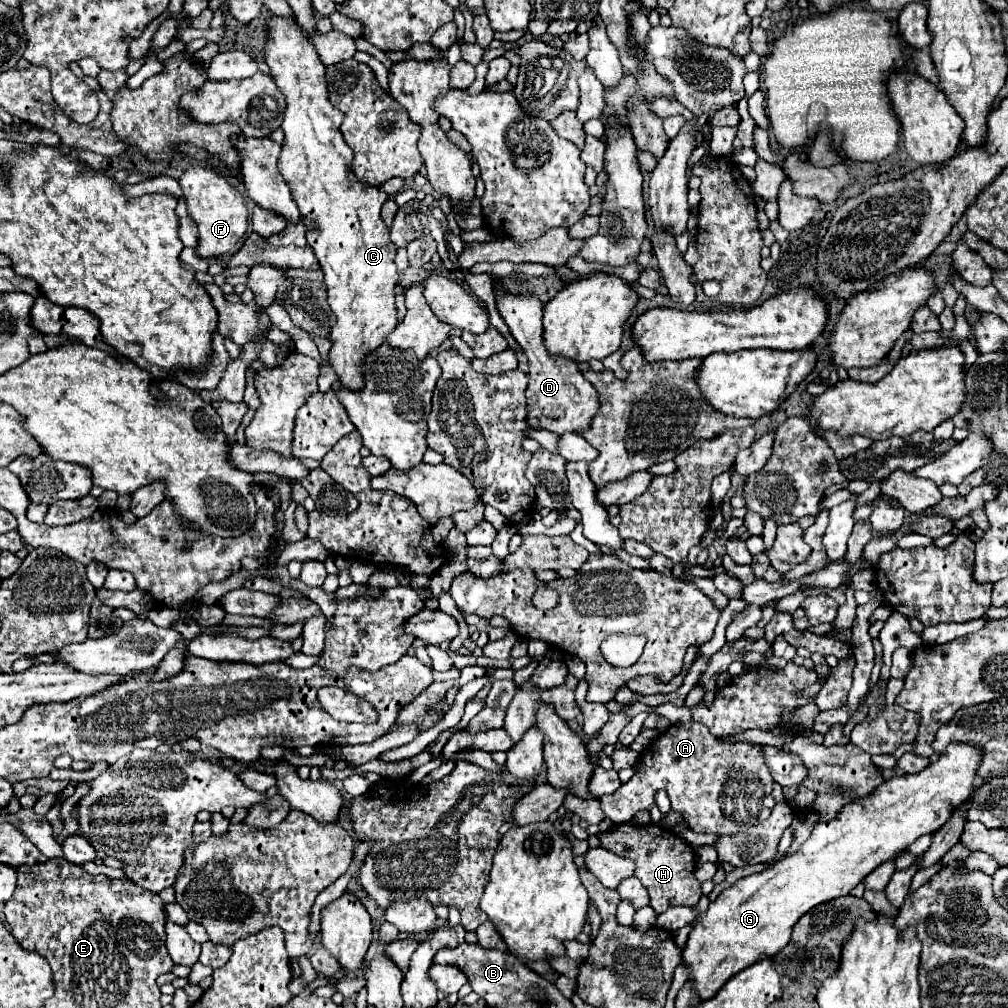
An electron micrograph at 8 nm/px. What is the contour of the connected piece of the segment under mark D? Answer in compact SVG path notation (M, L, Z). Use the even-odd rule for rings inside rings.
M495 277L495 305L501 319L509 325L511 335L523 347L529 359L529 387L527 387L527 423L533 429L551 433L585 431L599 411L599 397L591 383L581 375L577 363L565 357L553 357L543 345L543 303L535 295L511 295Z

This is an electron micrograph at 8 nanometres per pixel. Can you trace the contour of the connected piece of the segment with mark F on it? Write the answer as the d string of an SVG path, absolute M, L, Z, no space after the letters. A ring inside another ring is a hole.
M191 165L179 179L179 185L183 187L185 193L187 213L197 223L199 229L197 255L203 259L215 259L231 251L247 231L249 211L243 195L215 169L201 167L201 165Z

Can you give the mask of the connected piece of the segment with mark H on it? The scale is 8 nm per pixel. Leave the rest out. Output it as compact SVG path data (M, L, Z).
M619 825L615 833L601 833L601 847L635 861L635 877L651 895L651 907L655 913L665 913L671 907L695 907L701 899L701 883L695 879L695 853L673 831L659 825Z

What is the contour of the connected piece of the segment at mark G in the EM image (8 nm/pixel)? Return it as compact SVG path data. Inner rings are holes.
M951 743L935 761L931 761L921 773L891 777L885 781L873 795L857 799L845 805L835 819L821 821L813 829L811 837L799 847L799 851L783 857L773 863L769 869L743 877L735 885L727 887L717 901L709 903L709 909L697 917L693 931L689 933L687 947L683 951L683 963L689 965L691 979L695 979L695 989L701 999L711 999L733 975L751 967L763 957L777 955L791 939L793 925L815 905L849 895L875 867L895 859L897 853L905 851L921 835L939 831L953 813L953 807L959 807L969 799L973 791L973 781L977 767L981 765L983 751L965 743Z

